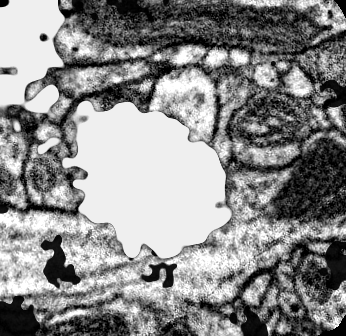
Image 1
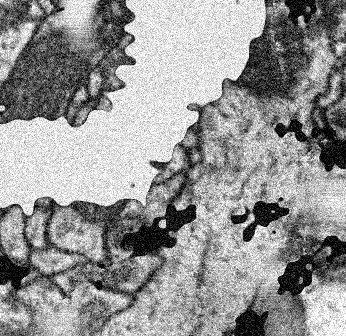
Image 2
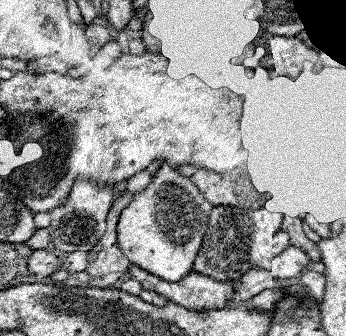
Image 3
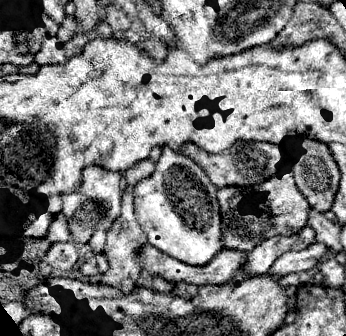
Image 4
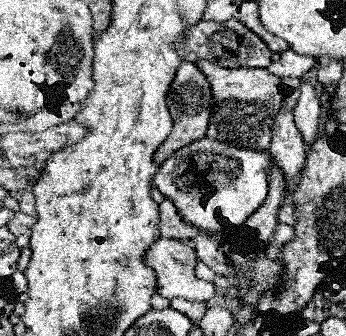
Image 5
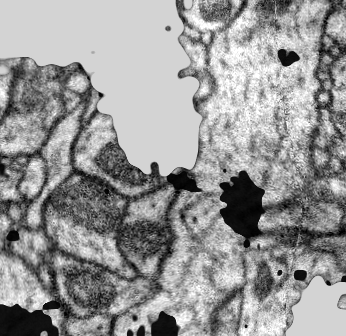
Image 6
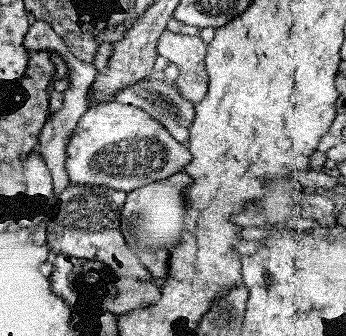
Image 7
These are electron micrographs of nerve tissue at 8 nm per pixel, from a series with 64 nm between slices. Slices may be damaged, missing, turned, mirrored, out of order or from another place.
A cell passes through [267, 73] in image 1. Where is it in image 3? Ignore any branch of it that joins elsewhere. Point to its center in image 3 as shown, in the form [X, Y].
[76, 261]

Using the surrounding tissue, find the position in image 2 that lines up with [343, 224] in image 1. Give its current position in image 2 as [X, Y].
[313, 72]

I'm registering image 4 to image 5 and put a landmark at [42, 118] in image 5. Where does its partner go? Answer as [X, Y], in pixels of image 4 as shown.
[158, 26]

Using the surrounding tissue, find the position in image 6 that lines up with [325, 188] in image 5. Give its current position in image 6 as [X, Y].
[35, 121]

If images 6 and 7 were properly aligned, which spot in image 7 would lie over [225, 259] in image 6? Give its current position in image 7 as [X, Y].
[223, 265]

